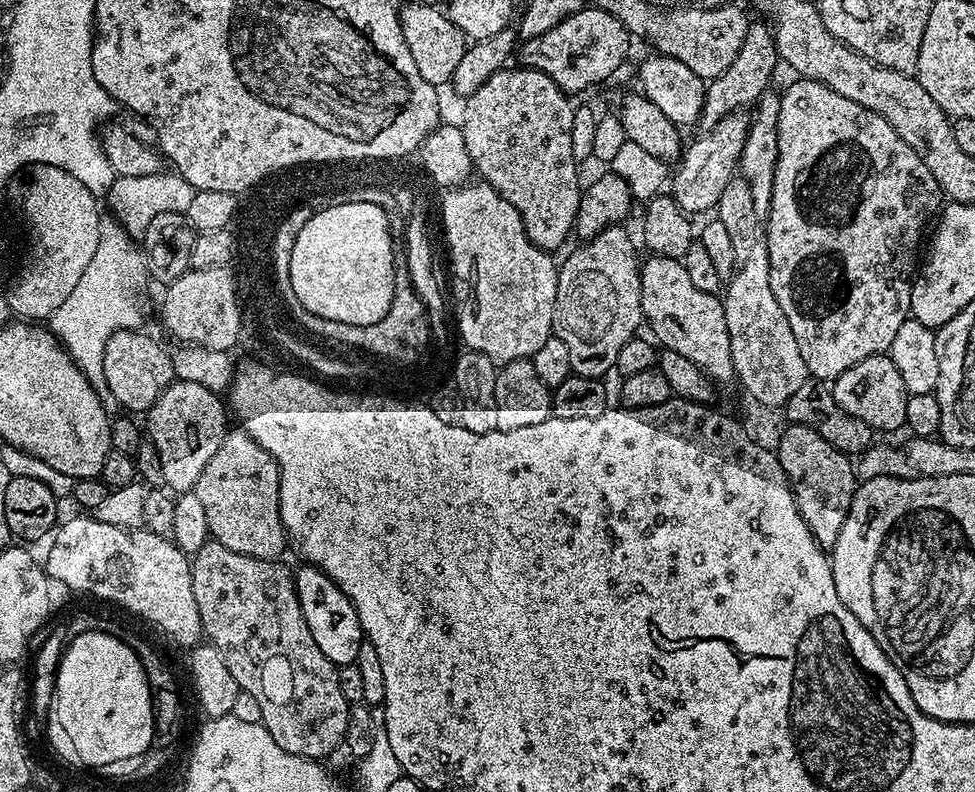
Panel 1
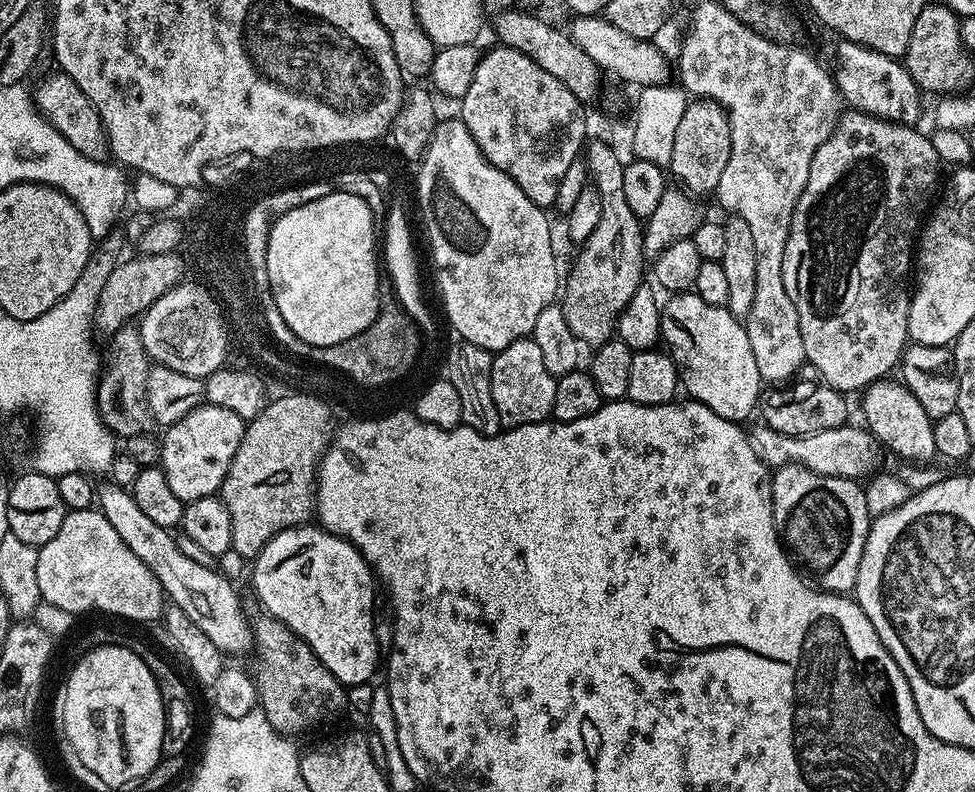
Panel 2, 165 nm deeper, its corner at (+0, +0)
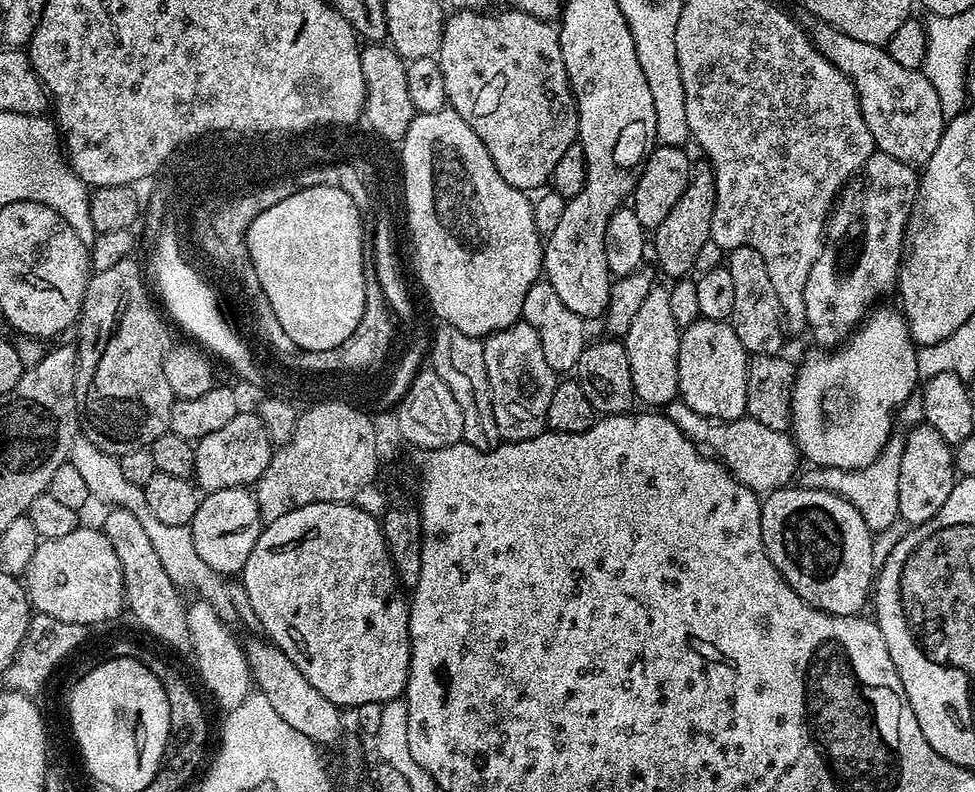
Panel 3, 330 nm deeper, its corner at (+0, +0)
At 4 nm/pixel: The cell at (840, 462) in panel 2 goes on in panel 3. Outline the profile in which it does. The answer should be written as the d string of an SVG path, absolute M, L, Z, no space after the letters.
M679 398L667 405L666 414L670 422L674 422L674 426L678 426L686 438L690 438L690 442L711 453L727 468L730 475L738 478L738 482L746 485L751 492L767 494L779 488L787 488L797 479L802 457L788 432L770 430L747 414L739 420L706 418L698 414L698 410L690 410L690 406L686 406Z

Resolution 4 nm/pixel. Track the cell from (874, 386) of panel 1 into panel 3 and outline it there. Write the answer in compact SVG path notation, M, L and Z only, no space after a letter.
M926 422L917 423L912 429L913 432L907 433L905 437L905 448L902 450L901 473L898 477L898 510L899 519L910 526L915 526L924 524L930 518L934 518L938 510L942 510L946 498L950 498L950 490L954 490L958 473L954 463L953 445L945 442L942 434L938 434L938 430L934 430Z

